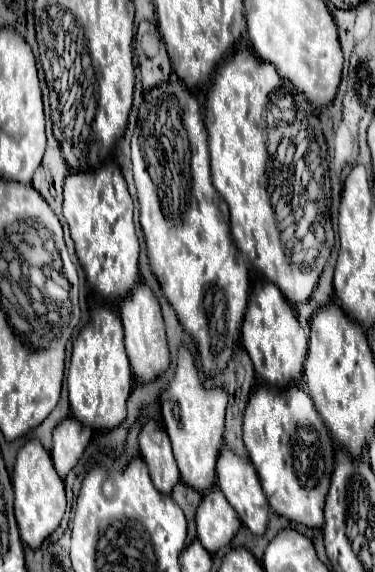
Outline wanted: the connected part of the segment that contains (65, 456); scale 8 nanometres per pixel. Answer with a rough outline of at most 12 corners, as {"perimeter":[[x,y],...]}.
{"perimeter":[[65,418],[51,458],[61,478],[77,464],[93,428]]}

